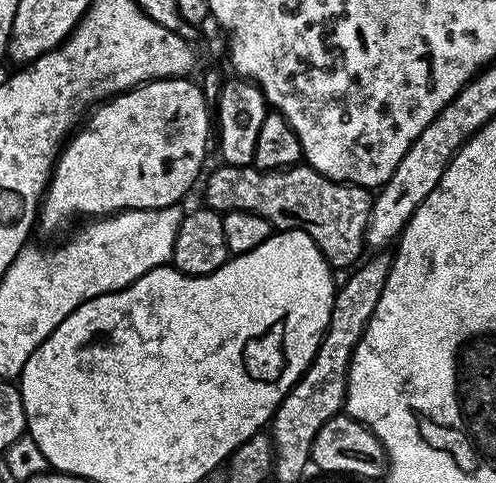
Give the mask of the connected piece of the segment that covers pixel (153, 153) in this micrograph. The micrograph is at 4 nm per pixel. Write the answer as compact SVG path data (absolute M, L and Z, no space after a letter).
M188 79L149 81L143 87L117 93L105 100L95 110L97 113L89 121L87 118L60 150L48 192L42 198L39 228L60 229L75 213L85 213L88 219L99 219L126 209L164 209L180 203L195 183L204 165L204 152L208 149L210 105L204 100L203 88L190 82Z

